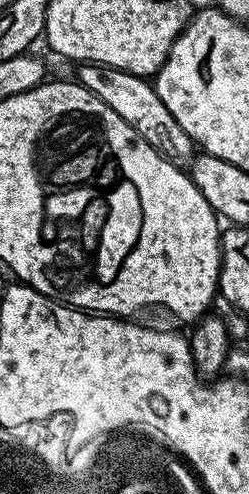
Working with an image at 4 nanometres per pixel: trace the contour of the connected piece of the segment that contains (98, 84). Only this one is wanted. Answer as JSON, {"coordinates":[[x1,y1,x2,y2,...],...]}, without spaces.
{"coordinates":[[81,64,76,70,76,77,81,85,95,96,99,96,99,100,103,100,103,104,107,104,107,108,111,108,115,116,131,124,131,128,135,128,135,132,143,136,143,140,147,140,147,144,151,144,155,152,162,154,175,168,192,171,193,161,199,153,198,147,189,139,187,132,179,128,179,120,175,120,175,116,167,112,167,104,159,100,157,87,148,77,96,64]]}

